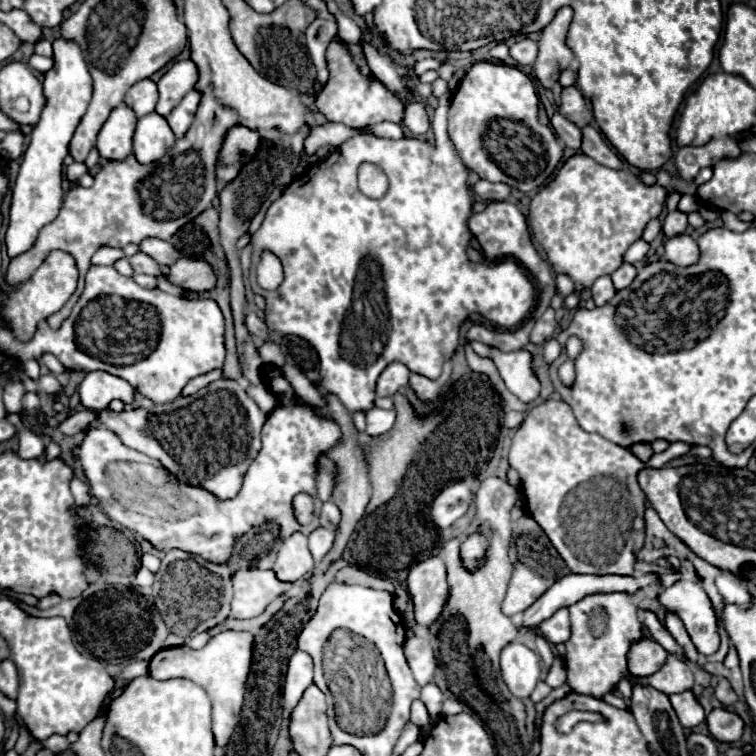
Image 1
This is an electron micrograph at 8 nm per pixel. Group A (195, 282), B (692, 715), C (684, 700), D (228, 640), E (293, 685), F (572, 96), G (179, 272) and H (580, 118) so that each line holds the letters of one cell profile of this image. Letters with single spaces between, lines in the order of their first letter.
A G
B C
D
E
F H

